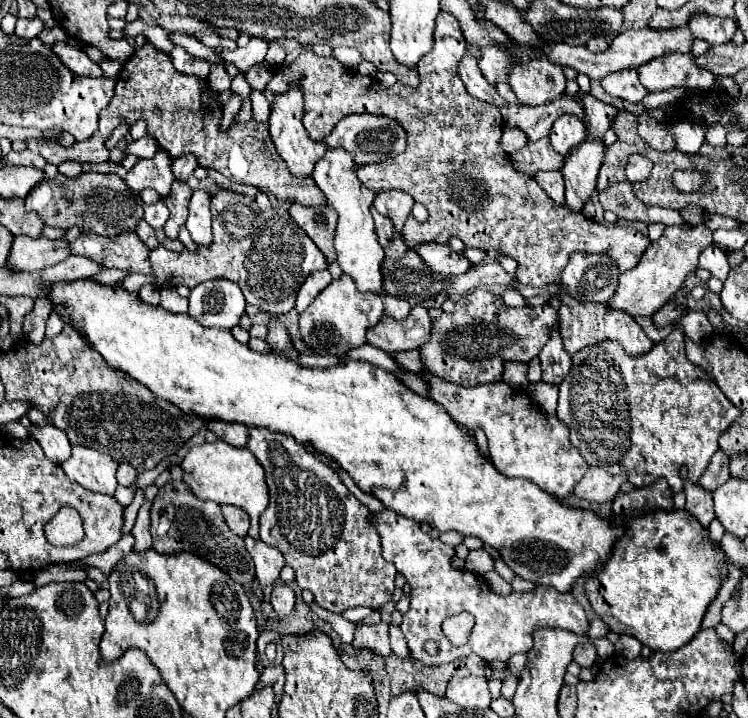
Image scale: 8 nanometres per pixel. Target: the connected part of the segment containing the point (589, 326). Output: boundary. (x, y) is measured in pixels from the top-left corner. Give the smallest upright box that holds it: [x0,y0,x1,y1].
[526,291,654,356]

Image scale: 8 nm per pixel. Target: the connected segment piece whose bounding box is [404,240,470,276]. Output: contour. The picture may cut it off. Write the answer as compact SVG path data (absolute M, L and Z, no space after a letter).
M404 240L404 244L408 246L408 250L416 252L420 256L420 260L436 274L458 276L462 272L468 272L468 268L470 268L470 262L466 260L466 256L450 250L446 244L420 242L420 244L410 246L406 240Z

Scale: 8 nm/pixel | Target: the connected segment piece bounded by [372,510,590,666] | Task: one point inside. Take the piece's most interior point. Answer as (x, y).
(504, 626)

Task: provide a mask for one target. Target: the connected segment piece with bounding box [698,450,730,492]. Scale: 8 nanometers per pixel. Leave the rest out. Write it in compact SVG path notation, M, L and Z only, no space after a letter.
M718 450L718 452L712 456L710 466L708 466L708 468L704 470L704 474L700 476L698 484L700 484L704 490L714 492L718 486L722 486L722 484L730 478L728 462L730 462L730 458L728 458L722 450Z

